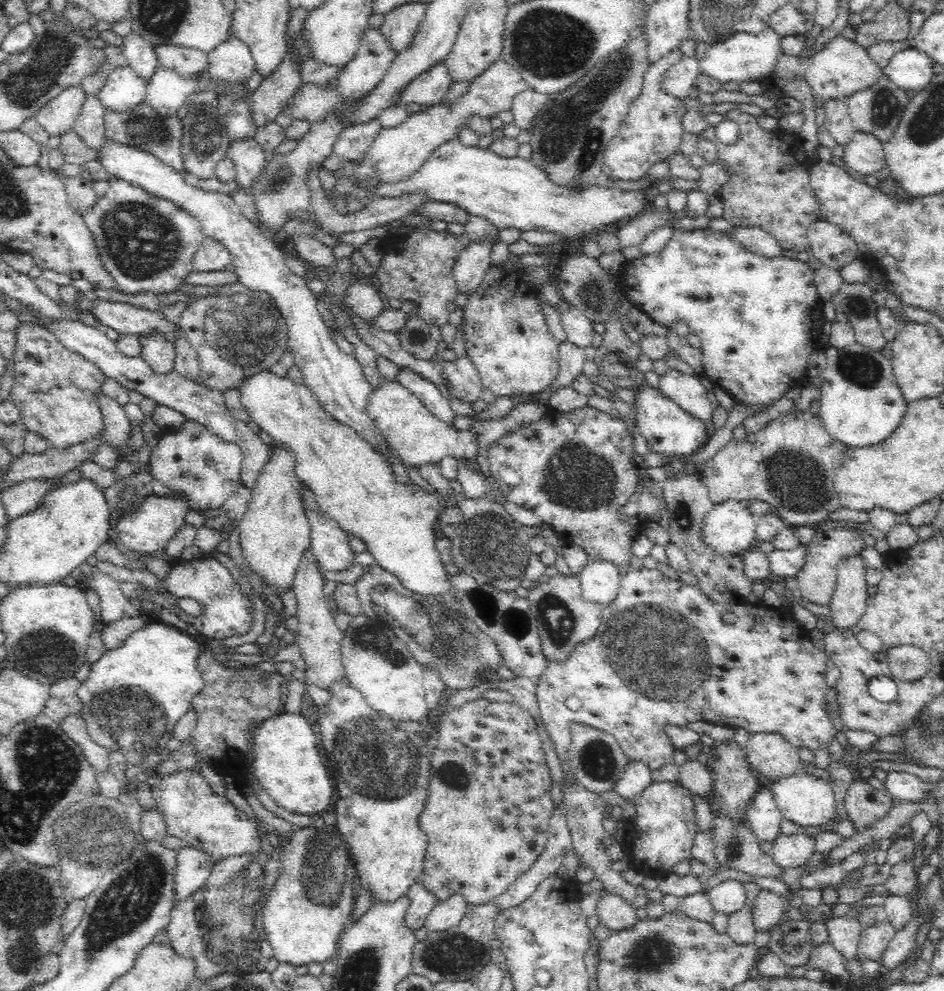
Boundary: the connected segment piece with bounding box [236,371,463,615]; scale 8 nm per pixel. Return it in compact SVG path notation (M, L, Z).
M258 371L256 374L251 374L246 378L243 378L236 389L239 394L239 401L242 403L243 408L247 411L249 419L252 420L252 422L257 422L260 428L262 428L261 430L266 431L273 438L275 443L284 443L284 445L286 445L286 447L288 447L295 456L297 456L297 466L295 470L297 470L297 474L299 475L299 478L301 478L302 483L306 484L306 487L316 496L318 505L325 514L328 514L331 518L337 520L337 522L341 524L347 532L350 532L353 537L361 539L366 545L366 550L372 554L377 564L384 570L395 574L396 578L402 581L404 587L408 587L411 592L418 592L423 596L433 596L433 598L437 598L439 602L445 602L447 606L455 608L455 612L457 612L457 614L463 615L462 611L460 611L460 607L458 607L458 605L454 603L454 599L448 595L448 573L444 569L442 554L438 552L435 546L435 541L440 535L437 534L437 529L440 514L443 510L443 507L440 504L440 501L436 499L436 496L426 492L419 486L412 489L412 487L400 487L398 483L394 483L394 481L392 481L392 473L390 473L388 465L384 463L384 459L378 457L376 452L371 449L371 446L369 446L367 442L364 442L362 438L360 438L349 426L338 424L338 422L336 422L329 414L326 414L323 411L321 404L314 397L313 392L310 388L306 387L305 384L294 383L292 380L288 379L288 377L278 376L271 371Z

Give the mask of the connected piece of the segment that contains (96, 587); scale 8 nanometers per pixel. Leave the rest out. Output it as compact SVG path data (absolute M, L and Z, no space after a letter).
M94 570L88 584L102 601L101 617L106 624L120 620L122 617L140 614L136 604L126 598L119 582L110 574Z

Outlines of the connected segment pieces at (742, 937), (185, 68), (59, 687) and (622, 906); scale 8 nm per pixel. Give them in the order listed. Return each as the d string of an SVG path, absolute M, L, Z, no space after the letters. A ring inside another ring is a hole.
M742 881L742 884L744 884L746 898L743 906L728 916L727 934L737 944L752 944L757 931L753 923L752 912L754 912L756 896L761 891L761 887L754 882Z
M158 44L154 53L160 66L174 67L178 73L197 75L200 71L208 71L207 53L196 48L187 48L178 44Z
M68 677L52 684L50 686L48 700L46 701L42 713L50 717L50 719L54 719L54 721L58 723L60 723L66 715L70 715L72 713L80 714L81 708L83 707L83 704L77 695L77 690L80 685L80 680L75 677Z
M611 893L600 898L596 906L596 914L600 918L600 922L611 932L630 930L638 924L640 919L628 902Z

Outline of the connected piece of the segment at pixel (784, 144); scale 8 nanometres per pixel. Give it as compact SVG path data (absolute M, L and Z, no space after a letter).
M738 110L726 113L724 120L736 123L740 131L732 144L714 138L718 159L730 165L730 178L718 195L724 208L722 218L738 227L764 229L774 235L784 250L809 252L807 230L821 218L821 213L807 171L809 158L802 157L802 142L779 128L773 132L763 130L756 117Z

